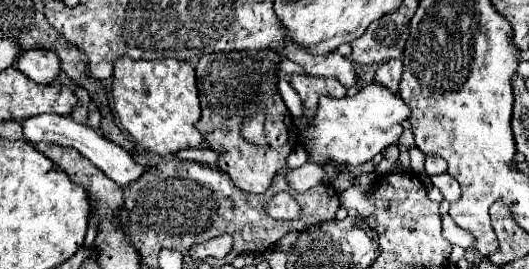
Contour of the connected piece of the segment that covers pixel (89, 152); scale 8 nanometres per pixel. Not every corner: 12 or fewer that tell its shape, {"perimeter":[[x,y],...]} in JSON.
{"perimeter":[[63,115],[23,123],[25,139],[71,147],[119,187],[143,167],[119,145]]}

